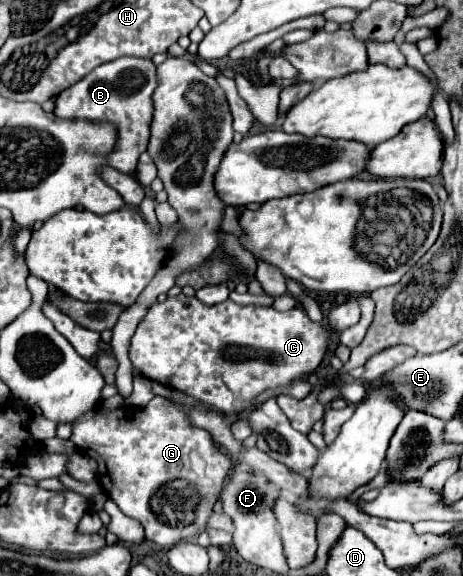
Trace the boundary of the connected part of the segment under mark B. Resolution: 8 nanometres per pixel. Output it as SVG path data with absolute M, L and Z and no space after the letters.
M119 57L115 61L99 65L83 81L77 81L55 99L57 117L85 117L89 121L109 121L119 129L119 141L115 151L109 155L109 165L121 173L133 173L139 155L147 149L149 123L153 115L151 95L157 87L155 65L151 59Z

